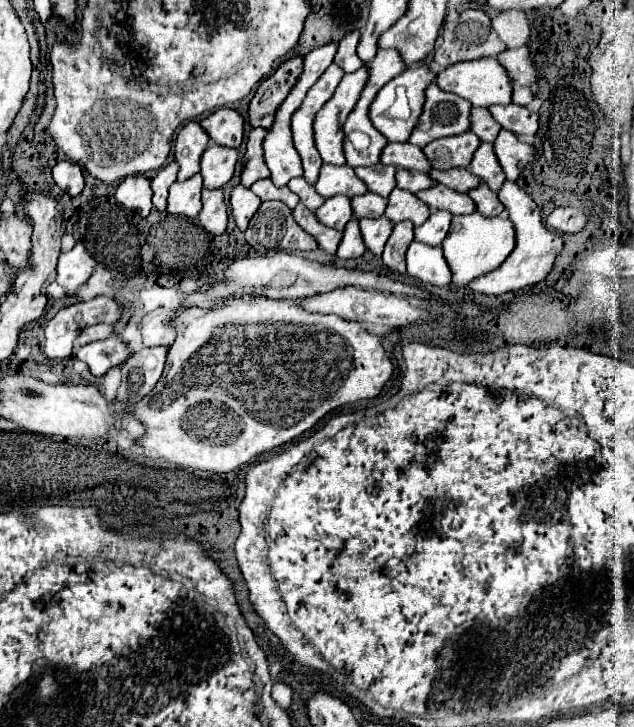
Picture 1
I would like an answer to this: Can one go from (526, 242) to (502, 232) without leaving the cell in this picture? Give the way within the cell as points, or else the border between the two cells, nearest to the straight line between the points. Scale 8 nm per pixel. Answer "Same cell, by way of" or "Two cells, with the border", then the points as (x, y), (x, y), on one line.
Two cells, with the border (469, 286), (474, 280), (500, 267), (515, 248), (515, 230), (508, 214), (505, 213)

